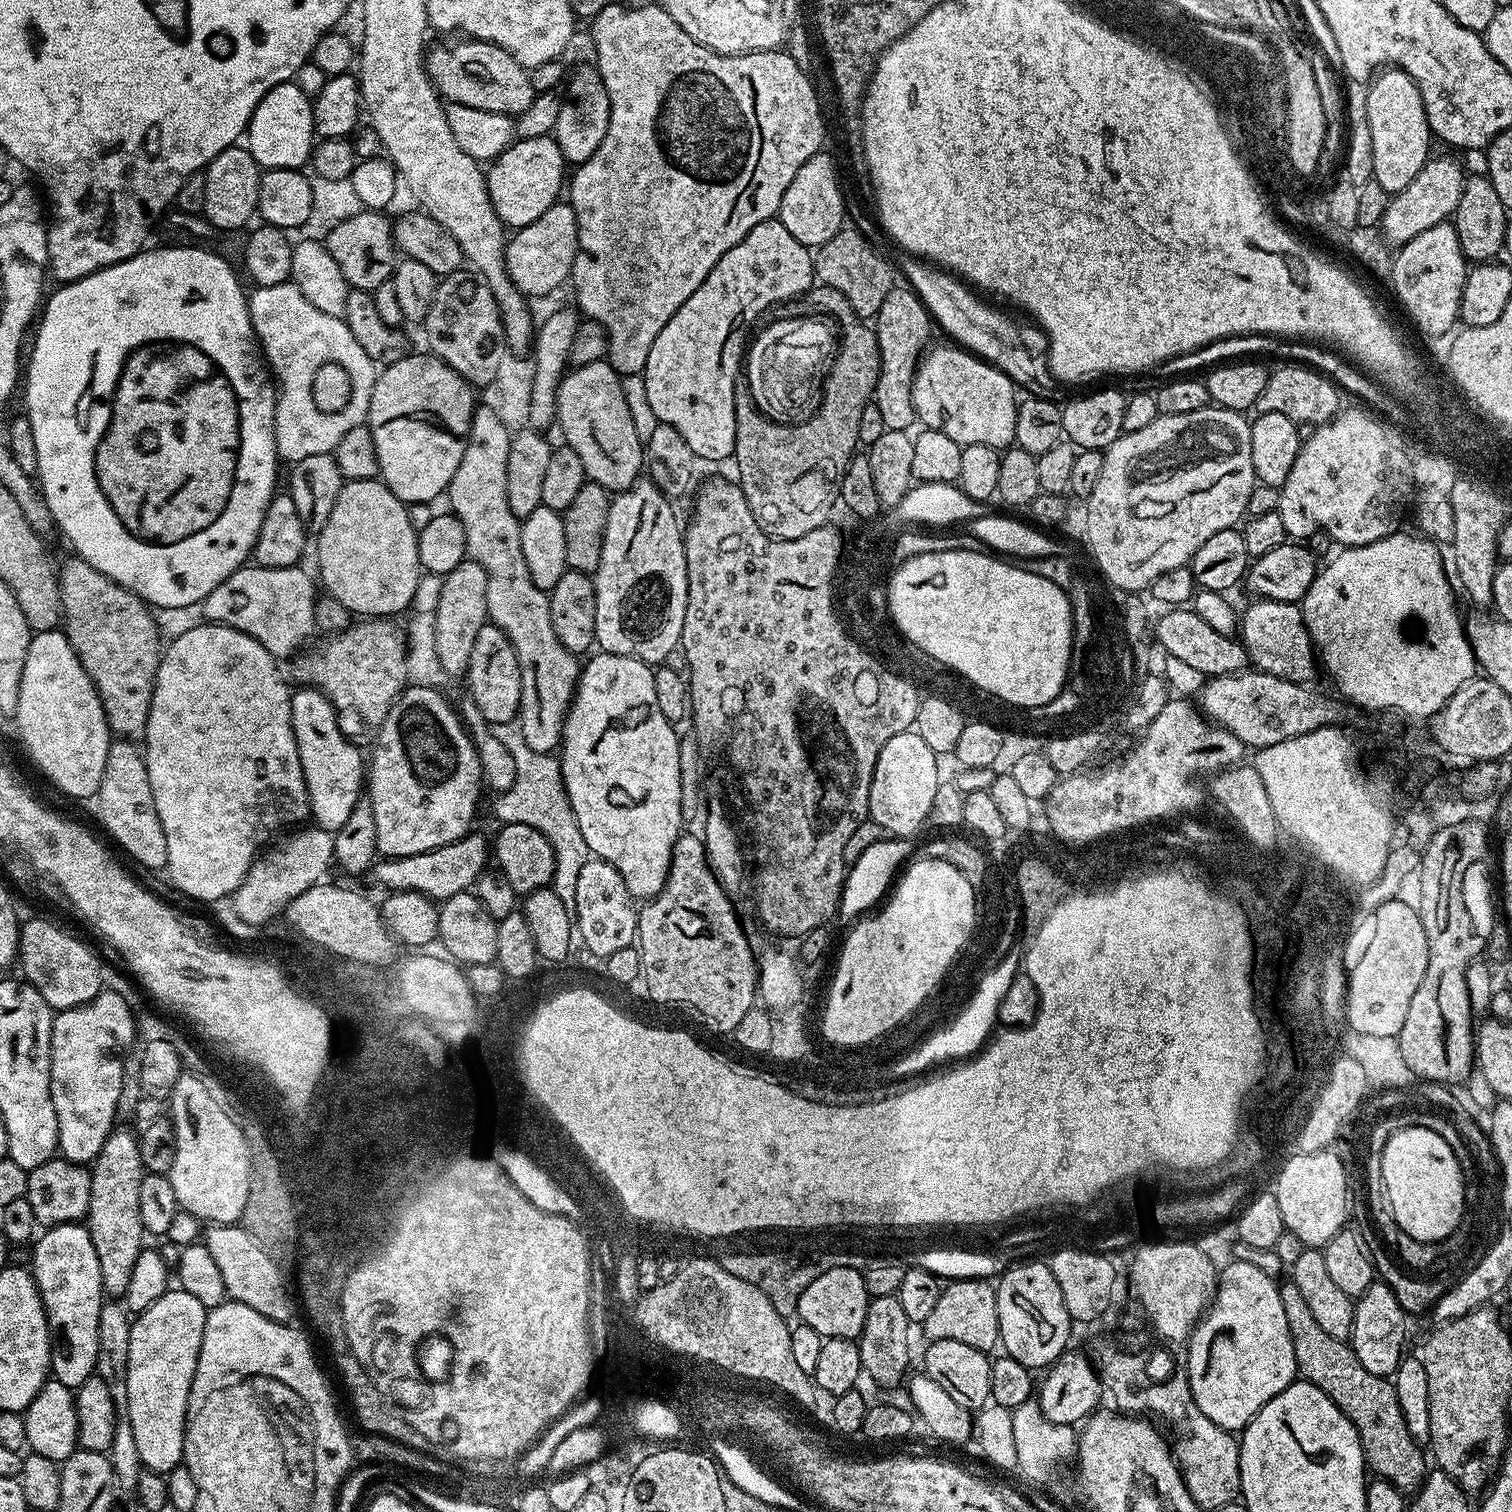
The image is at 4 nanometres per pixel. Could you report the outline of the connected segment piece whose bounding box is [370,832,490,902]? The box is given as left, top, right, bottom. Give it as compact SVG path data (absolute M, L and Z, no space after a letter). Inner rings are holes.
M470 832L454 843L424 851L422 854L381 859L372 866L370 877L372 876L376 883L388 888L386 890L418 892L437 902L443 902L454 894L469 891L481 873L486 870L487 860L489 863L490 848L489 845L487 848L485 838Z

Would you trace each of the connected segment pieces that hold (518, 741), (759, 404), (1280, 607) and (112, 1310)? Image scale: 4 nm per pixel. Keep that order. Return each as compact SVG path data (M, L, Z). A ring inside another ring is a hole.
M505 727L499 733L499 738L514 758L516 773L512 785L495 797L496 816L504 824L534 826L534 830L546 834L546 842L550 842L554 850L554 878L550 886L554 894L562 898L562 906L566 906L568 912L575 913L578 874L581 873L583 864L590 859L590 853L586 846L586 838L582 838L582 830L578 830L574 810L564 789L560 761L555 755L547 752L530 750L519 727Z
M780 318L765 330L764 336L760 336L751 341L750 347L746 352L746 375L748 378L748 389L752 392L752 397L756 400L756 407L760 409L763 416L768 416L775 424L804 424L809 420L815 412L820 408L820 403L824 401L824 380L828 376L828 369L830 367L830 361L834 356L834 349L837 347L838 340L835 335L831 336L828 333L828 328L823 319L820 318Z
M1256 598L1251 601L1253 604L1245 610L1244 616L1238 620L1238 636L1242 641L1245 650L1248 651L1248 659L1255 671L1274 674L1278 678L1287 678L1296 684L1311 681L1311 676L1318 669L1318 656L1314 651L1314 645L1308 627L1304 624L1304 613L1299 603L1287 604L1277 600L1266 600Z
M106 1302L98 1314L98 1358L96 1359L95 1375L110 1386L110 1394L114 1396L114 1410L116 1411L116 1425L114 1426L114 1442L108 1447L108 1461L112 1463L112 1475L117 1489L135 1489L139 1472L142 1469L138 1458L138 1446L134 1442L134 1430L128 1421L128 1399L121 1392L126 1378L126 1366L130 1356L130 1330L132 1320L130 1313L123 1303Z

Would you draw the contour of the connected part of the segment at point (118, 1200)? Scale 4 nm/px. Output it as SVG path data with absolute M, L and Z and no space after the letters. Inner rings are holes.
M113 1129L89 1173L91 1196L86 1217L86 1227L98 1255L103 1290L112 1298L123 1297L140 1249L144 1246L142 1238L145 1239L146 1233L139 1213L139 1187L143 1175L139 1139L134 1132Z

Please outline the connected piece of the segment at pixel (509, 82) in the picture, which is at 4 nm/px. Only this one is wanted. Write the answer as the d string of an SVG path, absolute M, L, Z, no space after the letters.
M461 39L461 44L453 48L432 48L426 52L426 67L428 77L432 80L437 92L448 104L461 104L462 106L474 106L474 110L490 110L494 114L518 117L534 102L537 92L534 86L530 86L528 77L529 69L516 61L505 48L499 48L497 44L491 44L485 40Z

